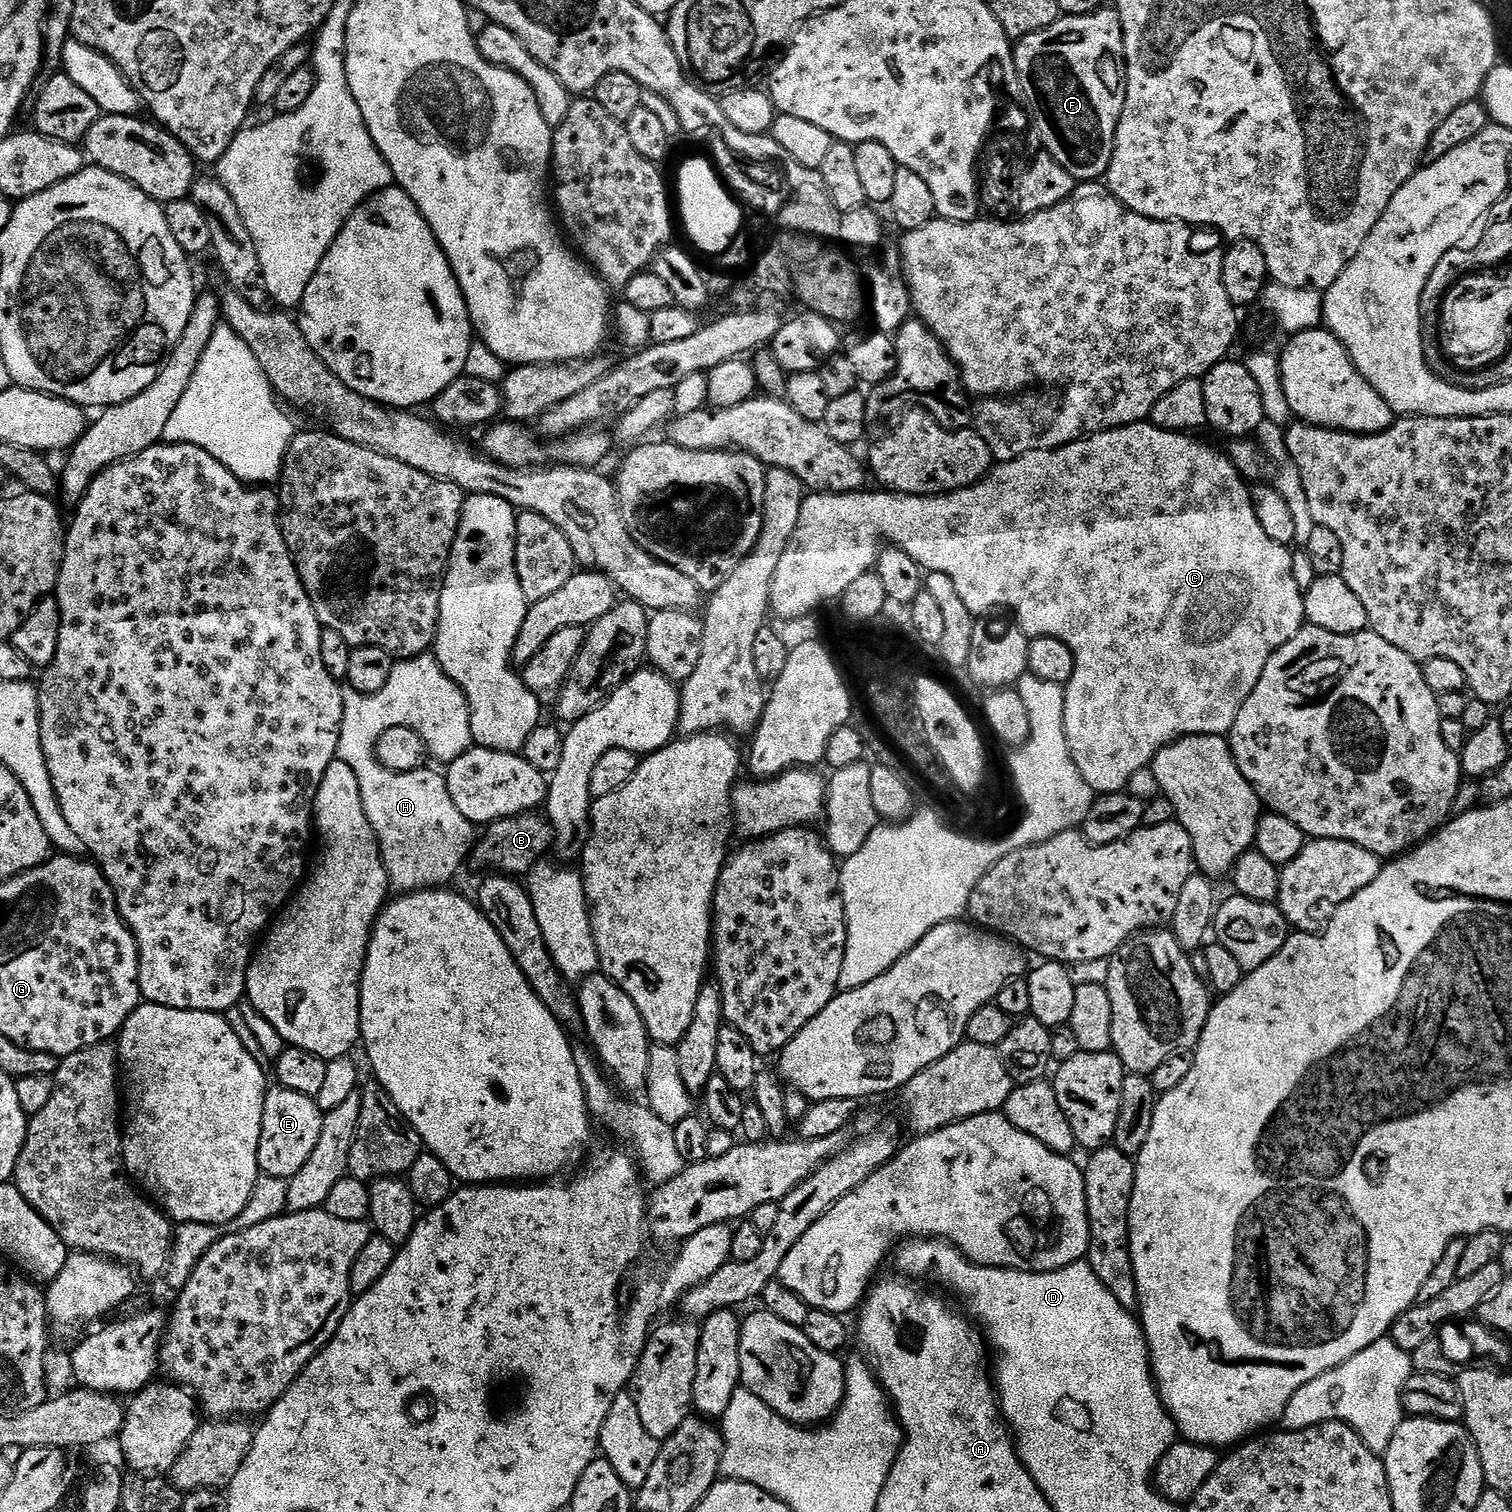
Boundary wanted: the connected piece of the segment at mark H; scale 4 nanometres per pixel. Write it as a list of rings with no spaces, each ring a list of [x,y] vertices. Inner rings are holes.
[[[425,654],[393,663],[390,682],[386,682],[386,686],[382,686],[378,694],[358,694],[358,690],[350,687],[345,687],[343,694],[344,709],[336,754],[342,762],[346,762],[346,766],[350,766],[350,770],[354,770],[358,778],[358,790],[362,790],[362,806],[366,810],[366,818],[370,818],[370,826],[376,832],[389,885],[400,894],[427,892],[429,888],[451,885],[450,882],[459,874],[460,867],[469,863],[478,839],[477,825],[470,823],[458,811],[458,806],[454,806],[447,779],[441,773],[439,776],[438,773],[431,772],[431,767],[428,766],[417,768],[415,772],[391,772],[377,760],[376,747],[386,730],[394,726],[406,726],[413,728],[422,737],[433,759],[436,757],[444,766],[452,764],[474,744],[470,726],[472,709],[468,706],[464,691],[445,674],[435,655]]]

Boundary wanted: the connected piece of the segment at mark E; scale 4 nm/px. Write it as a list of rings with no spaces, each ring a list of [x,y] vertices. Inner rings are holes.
[[[279,1086],[269,1087],[266,1094],[266,1102],[262,1110],[262,1134],[258,1142],[258,1166],[261,1173],[274,1178],[291,1180],[302,1166],[310,1159],[310,1154],[314,1154],[314,1146],[318,1146],[318,1134],[322,1134],[322,1122],[324,1113],[320,1111],[315,1099],[306,1094],[298,1094],[298,1090],[286,1090]]]

